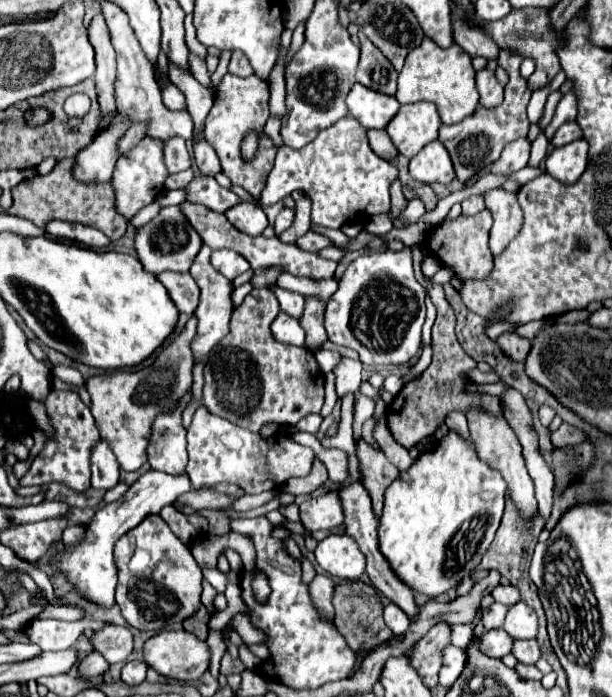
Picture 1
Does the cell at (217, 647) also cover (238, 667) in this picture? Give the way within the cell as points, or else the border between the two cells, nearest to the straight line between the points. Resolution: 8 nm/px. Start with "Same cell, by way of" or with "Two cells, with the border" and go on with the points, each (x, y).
Two cells, with the border (220, 674), (220, 663), (227, 650)

